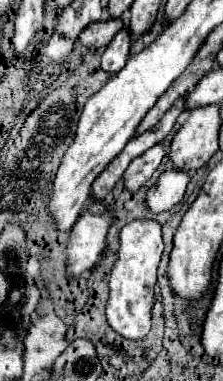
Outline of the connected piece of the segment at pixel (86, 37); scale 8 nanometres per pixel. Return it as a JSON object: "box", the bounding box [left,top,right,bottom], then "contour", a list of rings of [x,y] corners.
{"box":[80,18,124,50],"contour":[[[120,18],[96,22],[96,24],[88,26],[88,30],[84,30],[84,34],[80,34],[80,42],[94,50],[106,48],[112,42],[112,38],[120,32],[120,28],[124,28],[124,22]]]}

